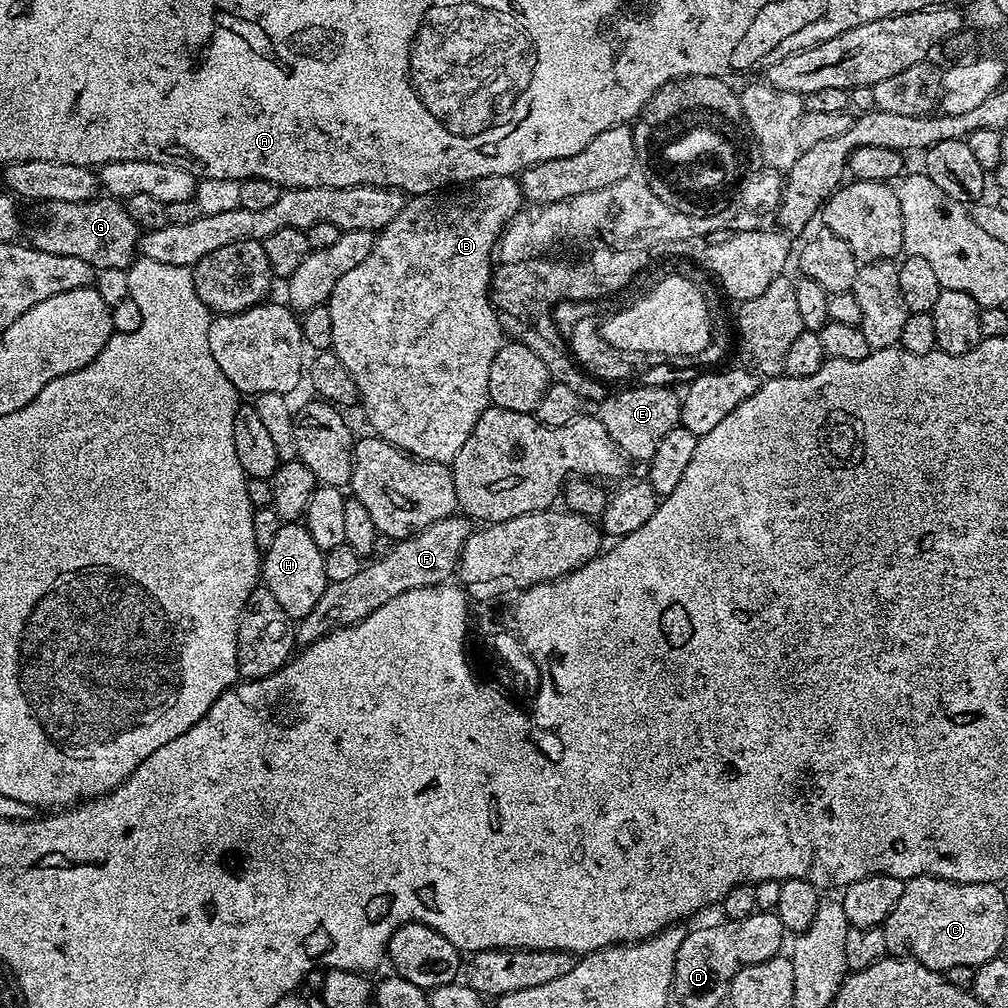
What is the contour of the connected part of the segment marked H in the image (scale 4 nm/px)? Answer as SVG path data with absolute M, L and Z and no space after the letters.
M281 523L274 542L262 552L262 584L274 594L278 606L286 610L293 621L303 620L310 610L314 610L318 598L322 598L324 587L328 585L324 551L314 543L314 538L305 530L303 523Z

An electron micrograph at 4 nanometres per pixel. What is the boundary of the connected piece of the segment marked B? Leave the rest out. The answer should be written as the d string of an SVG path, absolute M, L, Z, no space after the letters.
M487 176L465 183L463 186L453 187L451 190L437 190L423 196L412 196L405 203L402 214L398 214L398 218L394 218L386 227L380 229L372 241L372 249L370 254L366 254L365 261L358 262L358 266L354 266L354 270L350 270L350 274L342 274L342 278L338 278L338 286L334 286L334 290L327 298L328 324L332 327L330 348L342 362L342 366L346 366L346 370L350 370L350 378L354 378L354 382L358 386L359 403L362 408L364 404L364 412L368 415L368 424L372 427L369 429L381 440L394 445L401 452L407 452L415 459L451 465L458 450L462 450L466 438L470 438L470 430L474 430L478 418L482 418L482 414L490 407L488 398L490 370L487 366L443 368L443 358L436 355L443 348L449 348L452 352L464 352L467 348L496 350L505 343L506 333L500 327L500 317L490 295L494 253L496 242L504 233L504 228L516 217L517 212L525 207L525 204L526 201L524 195L520 193L520 184L516 176Z

